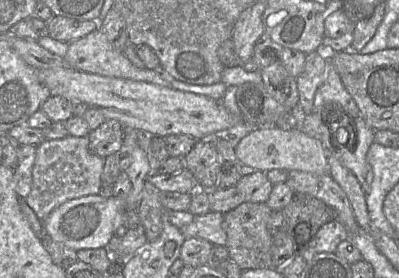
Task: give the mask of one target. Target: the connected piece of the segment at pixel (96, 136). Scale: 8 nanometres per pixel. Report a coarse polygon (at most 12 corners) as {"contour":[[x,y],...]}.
{"contour":[[106,120],[89,133],[89,149],[106,158],[121,150],[124,127]]}

